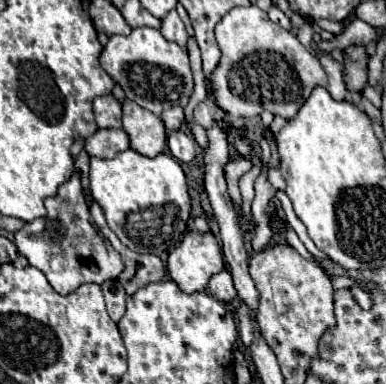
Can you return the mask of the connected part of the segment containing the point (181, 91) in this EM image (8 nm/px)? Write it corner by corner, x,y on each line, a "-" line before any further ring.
152,27
132,29
132,33
126,37
112,35
100,55
100,67
122,87
126,99
158,117
162,111
174,105
186,107
194,89
190,61
184,49
176,43
168,43
162,33

